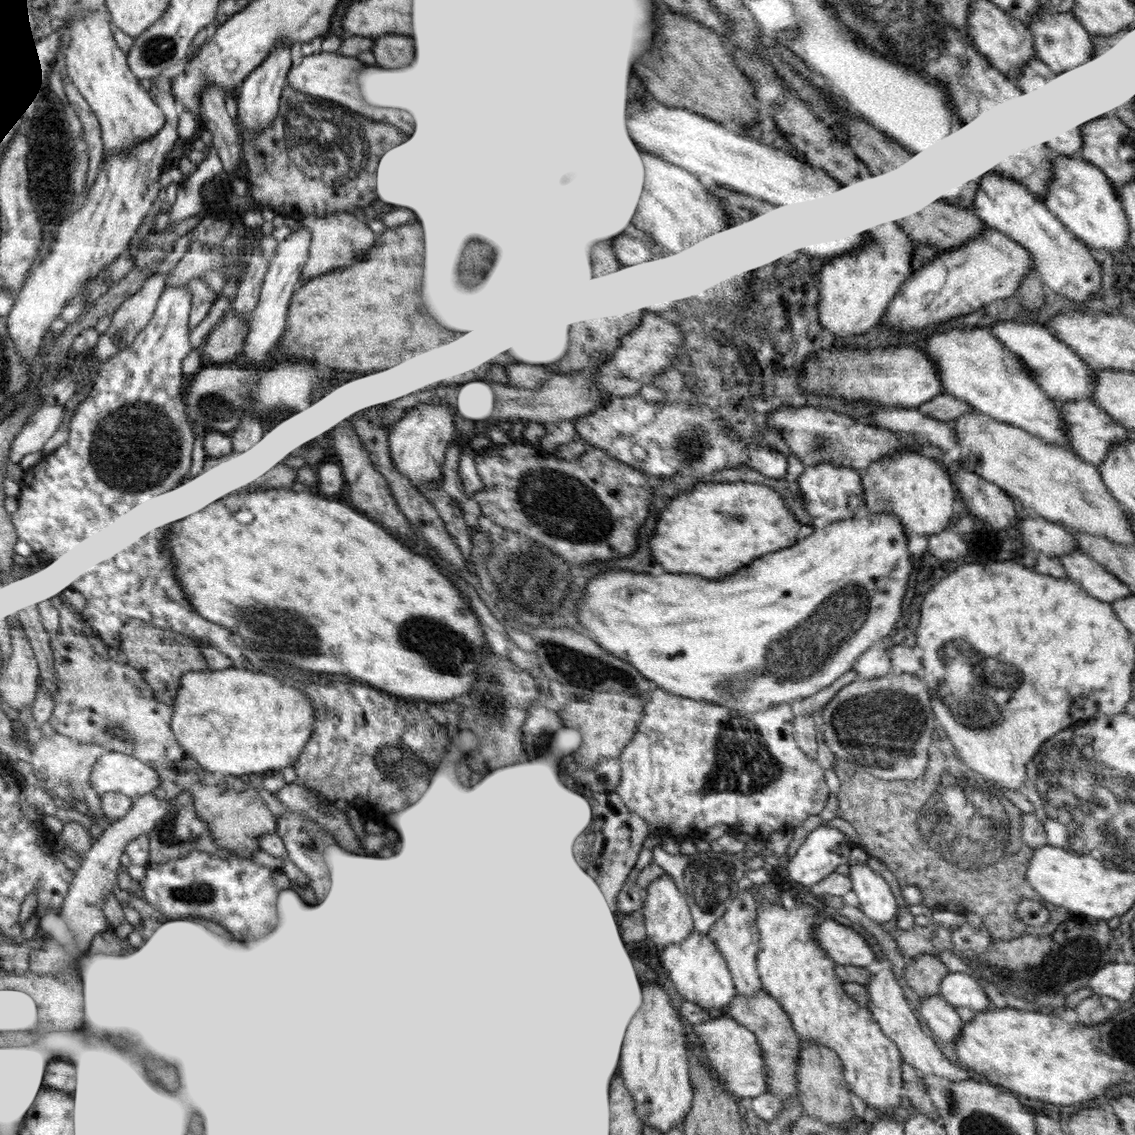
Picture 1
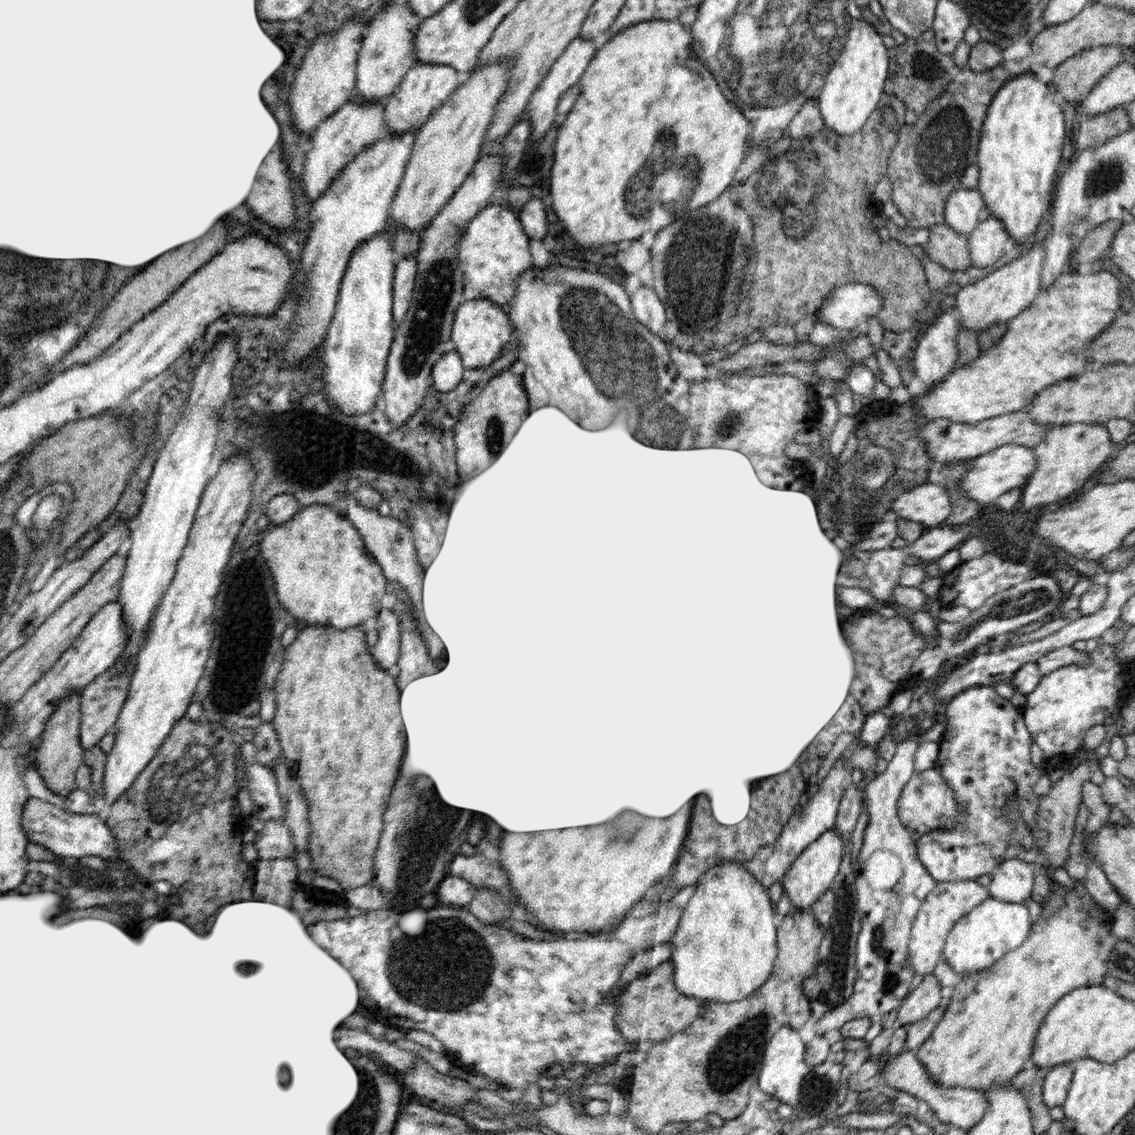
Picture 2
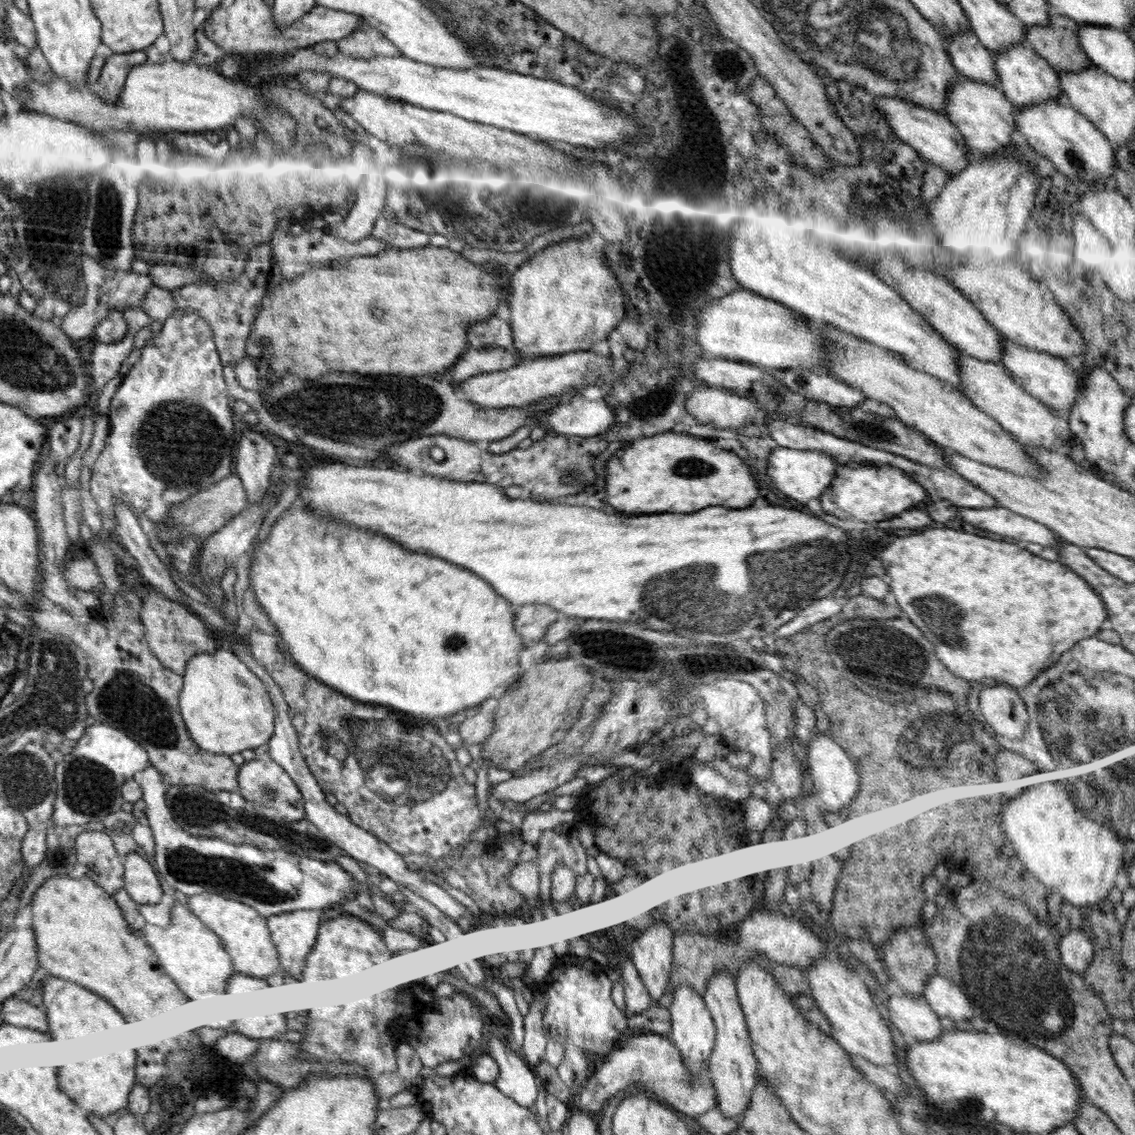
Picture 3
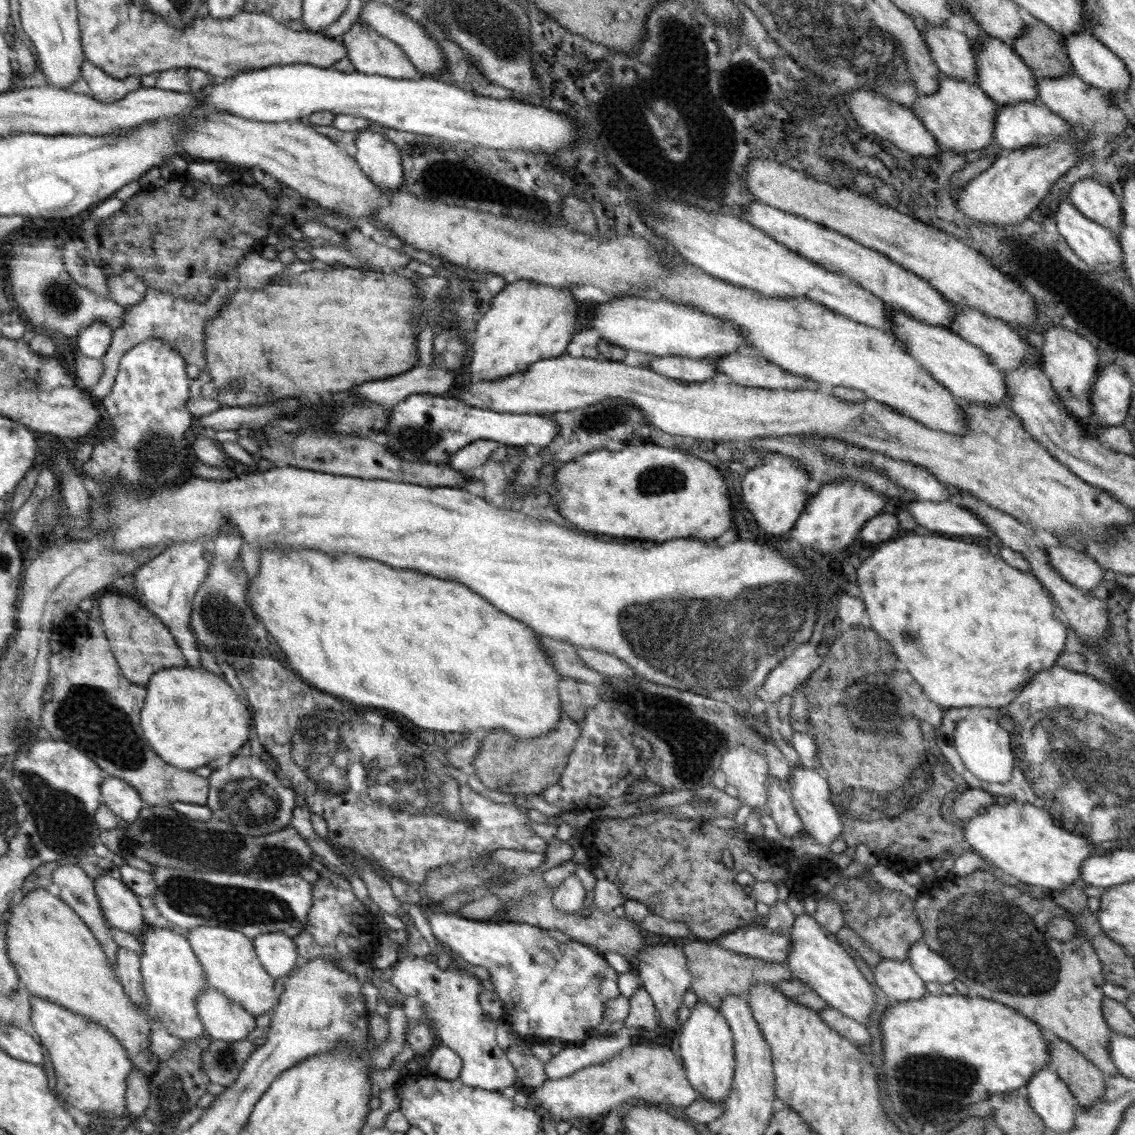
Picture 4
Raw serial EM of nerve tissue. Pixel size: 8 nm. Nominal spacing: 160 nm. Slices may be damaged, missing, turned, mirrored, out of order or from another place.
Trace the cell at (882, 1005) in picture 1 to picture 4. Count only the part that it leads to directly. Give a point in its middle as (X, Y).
(821, 964)

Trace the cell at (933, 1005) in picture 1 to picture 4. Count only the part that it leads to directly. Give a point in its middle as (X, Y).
(898, 980)

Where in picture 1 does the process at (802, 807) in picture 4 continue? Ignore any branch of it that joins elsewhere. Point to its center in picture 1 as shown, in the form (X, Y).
(877, 900)

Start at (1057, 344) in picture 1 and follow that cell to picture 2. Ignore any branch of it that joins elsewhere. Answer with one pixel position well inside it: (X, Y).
(340, 137)

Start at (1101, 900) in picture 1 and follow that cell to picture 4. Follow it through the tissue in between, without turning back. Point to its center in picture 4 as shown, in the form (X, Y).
(1019, 838)

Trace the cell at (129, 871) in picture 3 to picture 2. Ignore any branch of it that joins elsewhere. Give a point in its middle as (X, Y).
(918, 1004)

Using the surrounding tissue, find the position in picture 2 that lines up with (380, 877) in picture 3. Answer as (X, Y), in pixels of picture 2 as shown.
(870, 766)

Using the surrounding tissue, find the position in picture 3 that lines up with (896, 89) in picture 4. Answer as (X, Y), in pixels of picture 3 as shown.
(889, 67)

